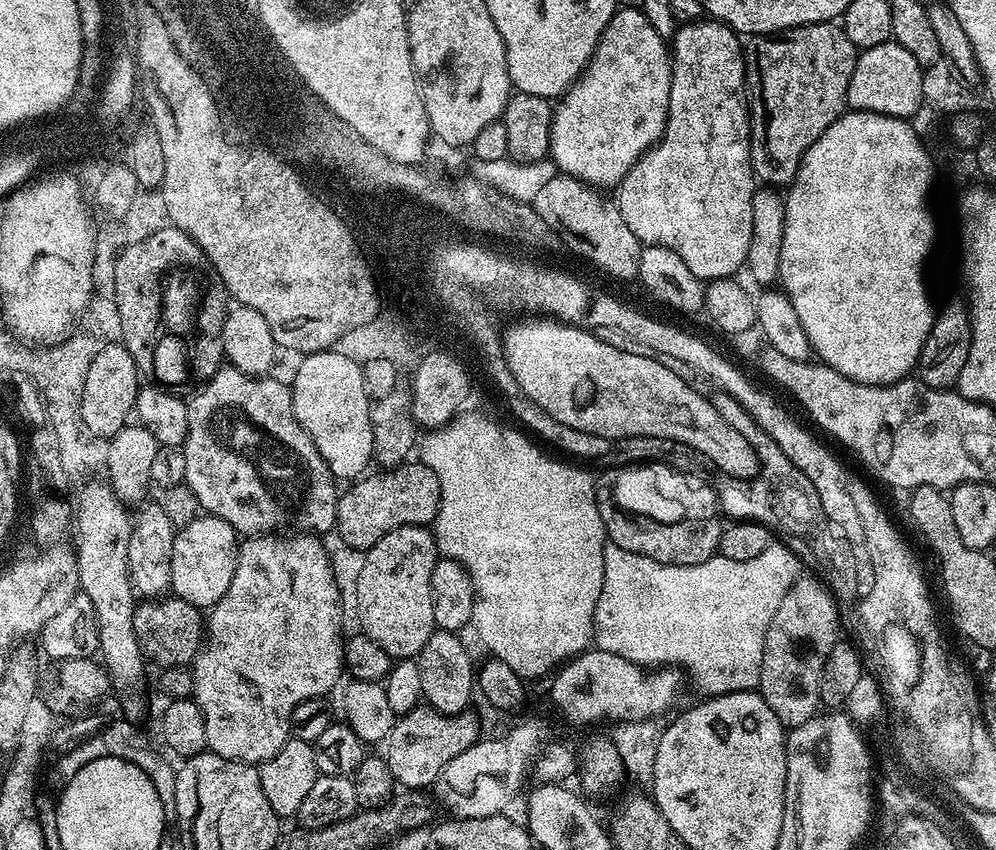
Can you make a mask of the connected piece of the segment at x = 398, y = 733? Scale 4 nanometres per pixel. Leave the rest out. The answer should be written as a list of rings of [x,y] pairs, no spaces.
[[[417,706],[395,721],[390,730],[386,746],[386,759],[390,774],[394,774],[397,785],[404,790],[428,790],[435,785],[440,771],[462,750],[474,746],[481,739],[480,724],[472,710],[456,716],[447,716],[427,706]]]

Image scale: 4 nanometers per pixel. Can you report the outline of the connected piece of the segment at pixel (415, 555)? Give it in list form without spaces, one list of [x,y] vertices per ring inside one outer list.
[[[407,524],[401,528],[390,530],[390,534],[386,534],[382,538],[378,538],[378,542],[374,542],[372,548],[364,552],[364,561],[362,562],[362,574],[358,577],[358,594],[356,595],[355,611],[360,612],[360,624],[363,635],[374,638],[374,642],[378,642],[378,646],[382,646],[382,650],[386,650],[386,654],[393,658],[415,658],[420,655],[422,646],[426,646],[426,642],[430,638],[430,634],[437,631],[434,622],[434,598],[432,597],[432,587],[430,586],[430,576],[434,574],[434,566],[438,559],[436,550],[436,537],[431,527],[422,524]]]

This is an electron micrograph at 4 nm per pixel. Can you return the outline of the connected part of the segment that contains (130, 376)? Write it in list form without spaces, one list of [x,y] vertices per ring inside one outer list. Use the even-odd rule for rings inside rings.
[[[123,343],[111,344],[106,346],[106,350],[98,350],[98,354],[94,354],[94,362],[90,362],[90,370],[86,370],[86,386],[82,386],[82,422],[86,422],[86,430],[90,430],[90,434],[94,434],[98,438],[111,438],[114,434],[118,434],[118,430],[125,428],[136,406],[136,394],[142,387],[139,375],[141,376],[141,373],[136,367],[136,359],[132,357],[130,350],[124,348]]]

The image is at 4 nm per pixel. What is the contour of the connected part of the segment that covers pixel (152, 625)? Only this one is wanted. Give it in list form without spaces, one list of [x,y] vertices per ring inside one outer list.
[[[156,598],[151,602],[137,603],[132,621],[138,646],[145,657],[151,663],[153,660],[156,664],[164,664],[165,669],[183,669],[191,665],[206,636],[206,620],[201,609],[185,600]]]

